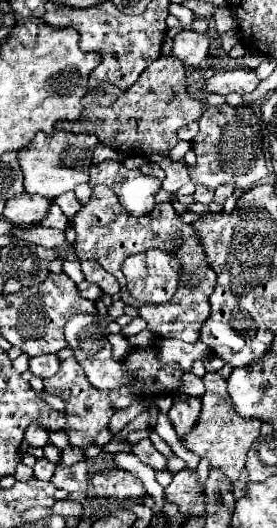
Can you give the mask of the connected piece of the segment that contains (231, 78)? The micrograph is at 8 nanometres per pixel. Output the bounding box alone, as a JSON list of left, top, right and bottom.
[201,69,261,93]

